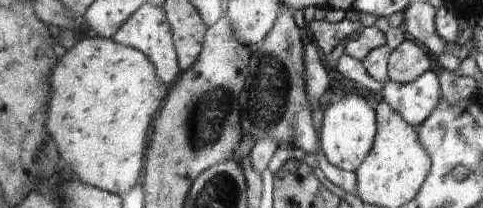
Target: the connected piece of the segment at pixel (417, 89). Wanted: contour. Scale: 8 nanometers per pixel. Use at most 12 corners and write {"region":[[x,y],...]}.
{"region":[[427,70],[381,95],[417,127],[439,106],[440,80]]}

